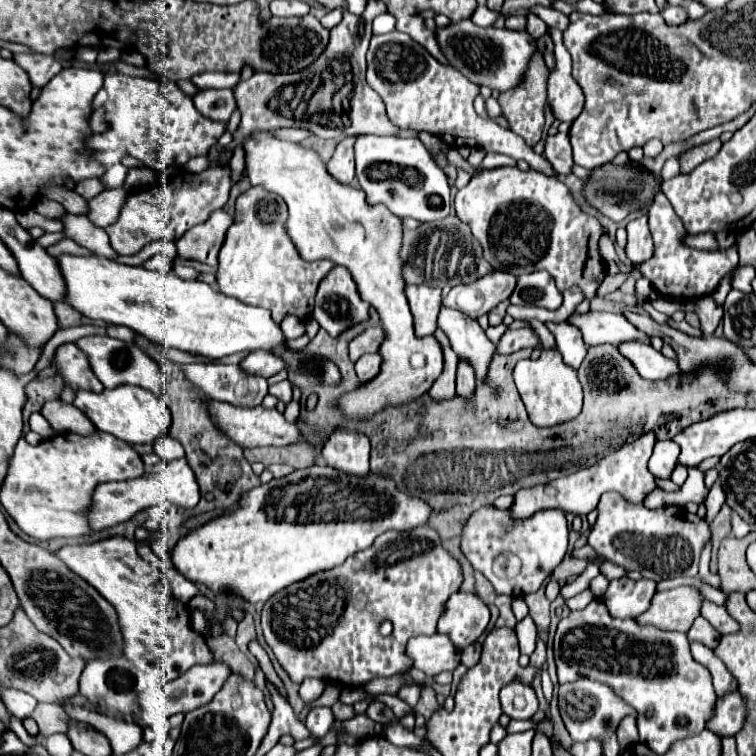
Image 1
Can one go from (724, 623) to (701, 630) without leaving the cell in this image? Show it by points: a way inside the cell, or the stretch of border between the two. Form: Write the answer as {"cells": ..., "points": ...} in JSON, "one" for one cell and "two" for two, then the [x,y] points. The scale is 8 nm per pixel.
{"cells":"two","points":[[700,616],[706,618],[715,627],[715,630],[717,630],[717,632],[720,632],[722,635]]}

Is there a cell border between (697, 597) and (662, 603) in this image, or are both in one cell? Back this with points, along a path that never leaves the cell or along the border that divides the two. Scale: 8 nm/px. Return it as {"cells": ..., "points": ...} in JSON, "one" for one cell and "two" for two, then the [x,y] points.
{"cells":"one","points":[[679,601]]}

